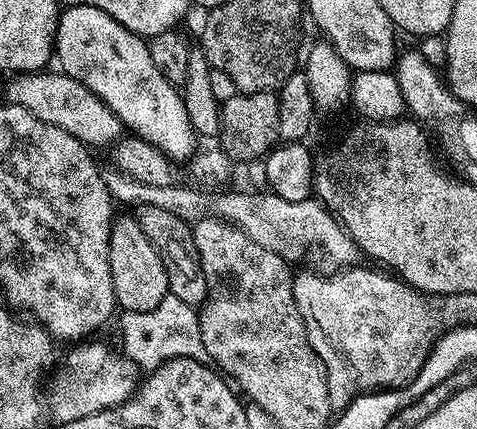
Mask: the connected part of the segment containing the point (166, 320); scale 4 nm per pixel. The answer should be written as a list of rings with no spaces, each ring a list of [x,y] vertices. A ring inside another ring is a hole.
[[[167,293],[151,311],[123,312],[121,320],[121,351],[145,372],[152,372],[174,357],[191,357],[206,361],[209,358],[201,340],[198,311]]]

